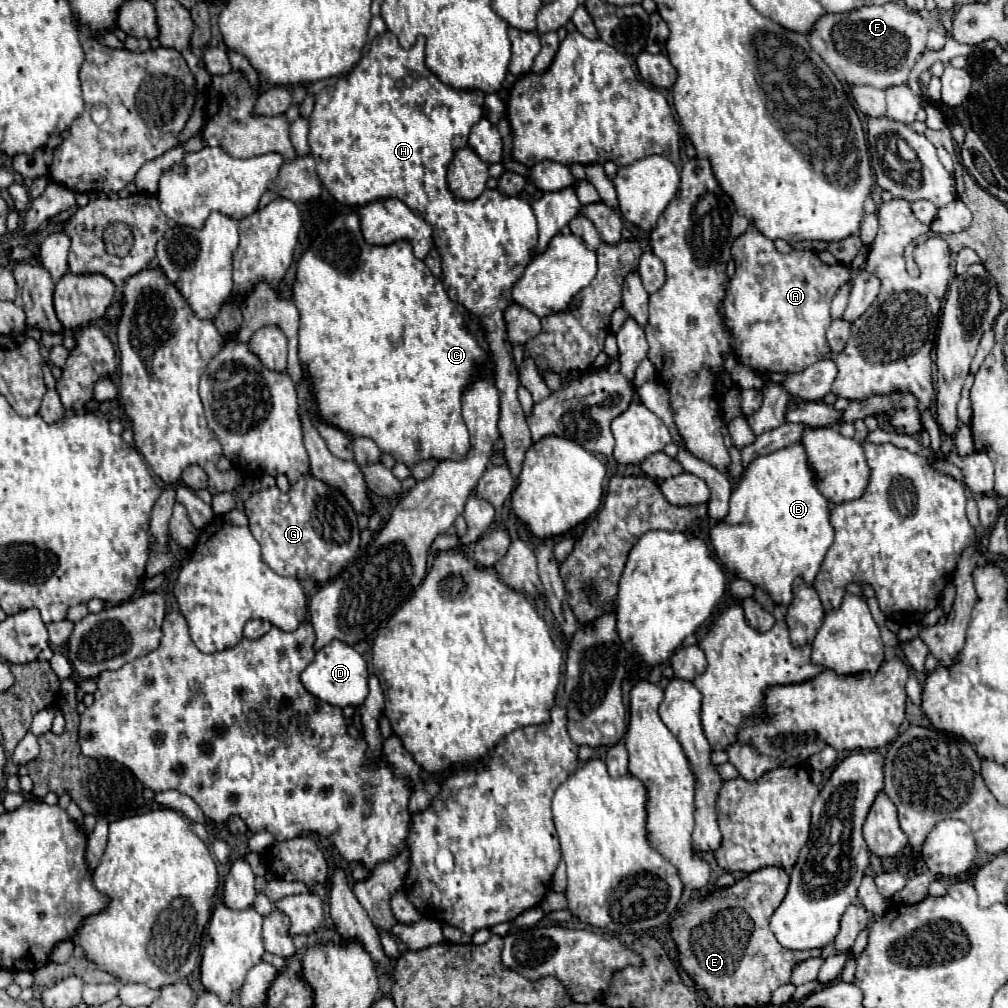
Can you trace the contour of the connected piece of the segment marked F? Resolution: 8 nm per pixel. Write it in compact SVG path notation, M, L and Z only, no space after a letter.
M891 2L843 14L823 14L807 34L807 40L841 82L887 88L903 84L909 78L917 58L925 50L927 32L929 20L923 14L909 12L903 4Z

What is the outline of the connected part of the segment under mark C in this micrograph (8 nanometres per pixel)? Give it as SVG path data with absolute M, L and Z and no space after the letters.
M347 214L337 216L331 224L331 230L327 232L327 240L321 244L311 244L307 252L297 262L297 280L293 286L293 298L301 314L299 324L299 360L307 368L313 392L317 396L317 410L321 418L337 428L341 428L347 436L365 436L371 438L381 452L387 452L395 458L395 462L403 462L407 468L413 468L417 462L427 458L437 460L463 460L471 448L469 444L469 430L461 418L461 398L463 392L471 386L473 378L481 374L485 364L489 362L489 352L481 348L475 334L469 328L467 322L467 310L456 302L451 302L447 296L447 290L443 288L441 278L433 276L423 260L419 260L413 254L413 248L407 240L393 242L389 246L373 246L367 244L361 236L359 228L359 216Z

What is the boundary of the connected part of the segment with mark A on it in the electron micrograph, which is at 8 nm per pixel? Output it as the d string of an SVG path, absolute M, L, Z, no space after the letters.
M749 220L749 228L743 236L739 236L733 244L733 258L737 264L735 276L729 282L723 310L725 318L729 320L727 328L733 334L733 344L737 358L743 366L753 368L759 374L765 372L801 372L801 368L807 368L809 364L815 364L817 360L831 358L825 332L831 324L829 306L833 296L839 292L839 288L847 282L851 282L851 268L845 264L825 264L819 260L815 252L809 250L791 250L787 254L773 248L775 244L765 238L757 228L755 222Z

